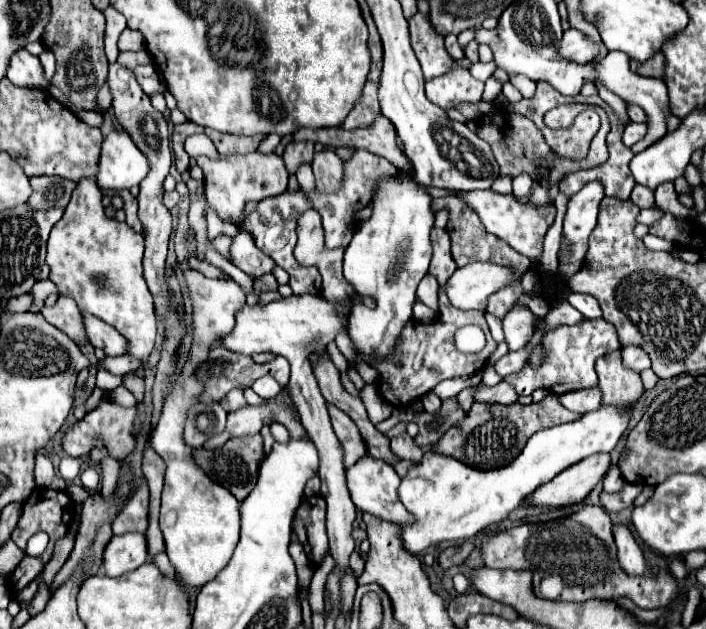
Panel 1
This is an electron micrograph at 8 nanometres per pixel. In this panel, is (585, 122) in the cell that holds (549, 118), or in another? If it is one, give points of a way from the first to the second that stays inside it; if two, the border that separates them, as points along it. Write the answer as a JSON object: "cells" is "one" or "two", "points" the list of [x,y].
{"cells":"two","points":[[545,126],[553,130],[570,128],[574,124],[576,117],[582,111],[586,111],[586,109],[591,107]]}

